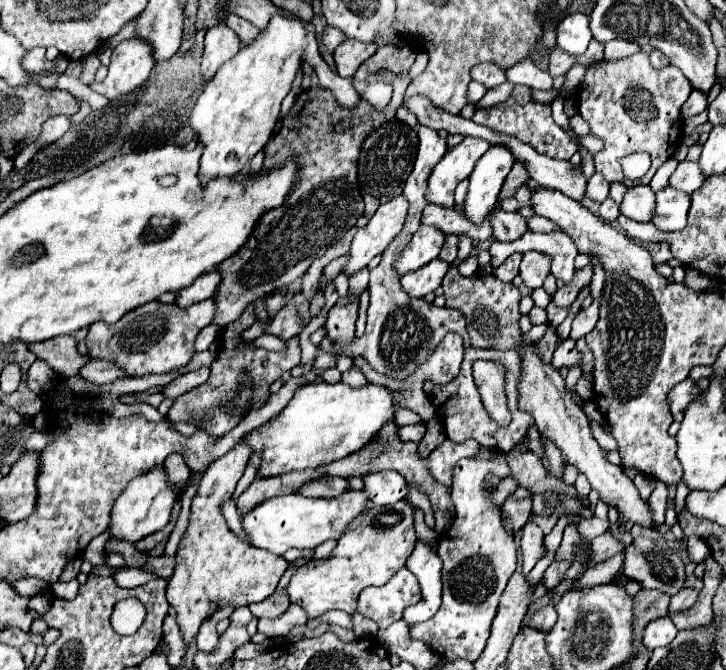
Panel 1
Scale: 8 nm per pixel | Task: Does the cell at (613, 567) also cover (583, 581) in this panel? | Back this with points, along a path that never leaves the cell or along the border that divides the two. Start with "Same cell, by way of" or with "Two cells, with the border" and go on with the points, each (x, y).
Same cell, by way of (598, 575)

